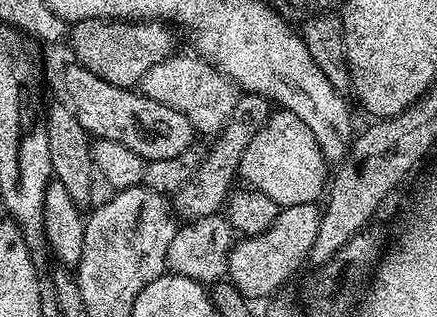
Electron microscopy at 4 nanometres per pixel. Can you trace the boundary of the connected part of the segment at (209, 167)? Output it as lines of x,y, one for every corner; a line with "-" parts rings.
244,92
237,97
232,117
228,119
223,130
215,135
216,143
213,144
212,151
208,155
203,155
200,167
192,175
192,179
174,196
174,210
181,219
205,218
211,214
221,213
222,207
233,193
232,181
237,181
242,152
246,152
246,144
254,140
258,128
266,124
269,113
270,103
261,94

